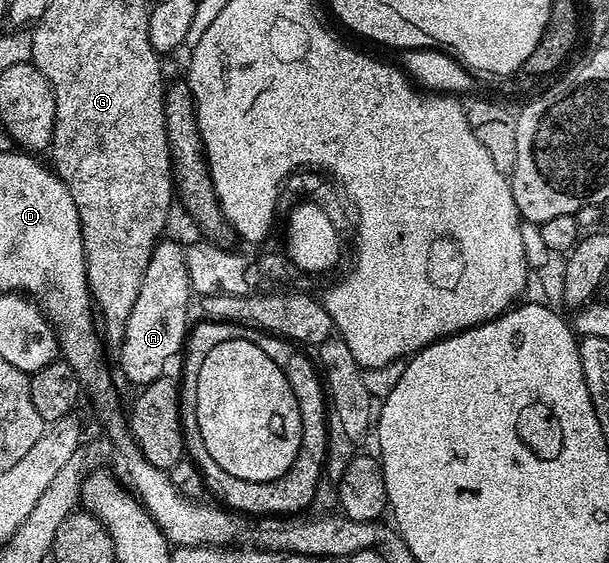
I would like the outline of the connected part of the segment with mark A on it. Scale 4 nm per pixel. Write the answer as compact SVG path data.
M169 238L159 240L148 262L148 270L144 270L144 283L140 285L136 306L132 306L122 347L117 353L119 366L132 383L145 386L160 378L167 371L166 363L183 351L188 339L186 311L190 308L190 296L186 248Z

